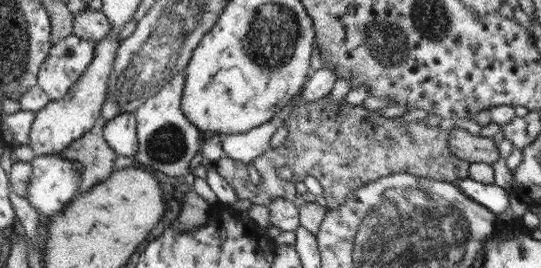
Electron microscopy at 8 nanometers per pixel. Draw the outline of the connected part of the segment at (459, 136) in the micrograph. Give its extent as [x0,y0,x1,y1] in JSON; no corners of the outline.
[448,127,499,165]

